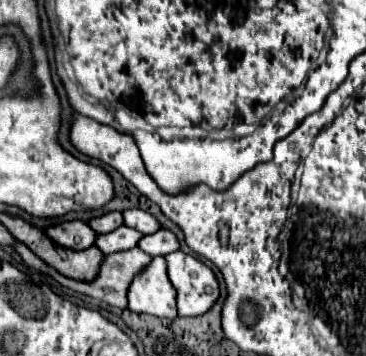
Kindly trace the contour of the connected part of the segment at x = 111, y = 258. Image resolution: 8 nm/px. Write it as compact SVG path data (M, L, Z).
M19 243L17 253L23 257L23 261L25 261L27 265L31 265L31 267L39 269L41 273L53 277L59 285L63 285L63 287L67 287L67 289L73 289L73 291L77 291L77 293L81 293L81 295L95 297L95 299L99 299L99 301L103 301L103 303L107 303L107 305L111 305L111 307L119 307L119 309L127 309L127 291L129 291L131 281L133 281L135 275L139 275L139 273L151 263L151 259L153 259L149 253L145 253L145 251L139 249L139 247L137 247L137 249L131 249L131 251L127 251L127 253L107 255L105 261L103 261L103 269L99 271L99 277L97 277L95 281L91 281L91 283L85 283L85 281L71 281L71 279L63 277L63 275L57 273L53 267L49 267L45 261L41 261L39 257L35 257L35 255L33 255L27 247L23 247L21 243Z

